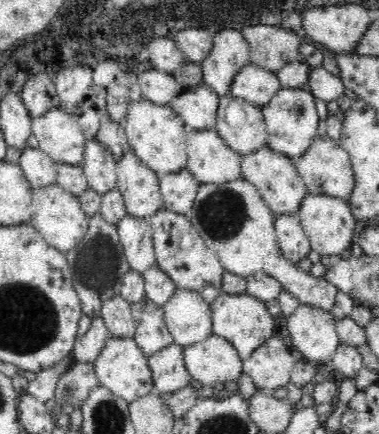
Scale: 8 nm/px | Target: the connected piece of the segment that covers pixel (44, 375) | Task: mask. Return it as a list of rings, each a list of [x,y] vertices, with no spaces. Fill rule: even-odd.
[[[68,355],[66,358],[62,358],[58,364],[54,364],[37,372],[34,380],[29,382],[27,393],[42,403],[46,403],[51,399],[54,400],[57,392],[56,386],[58,386],[58,380],[60,380],[60,376],[64,374],[70,366],[71,360],[72,355]]]

